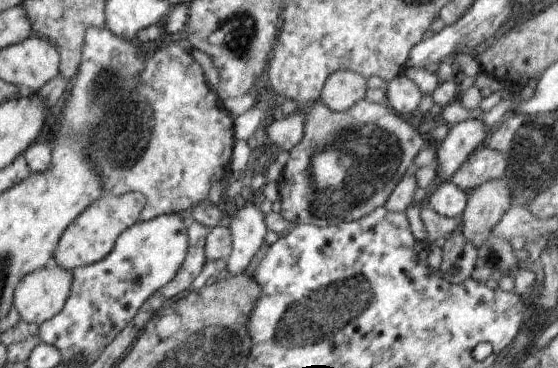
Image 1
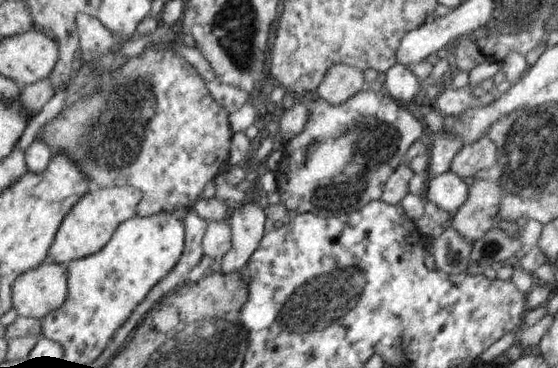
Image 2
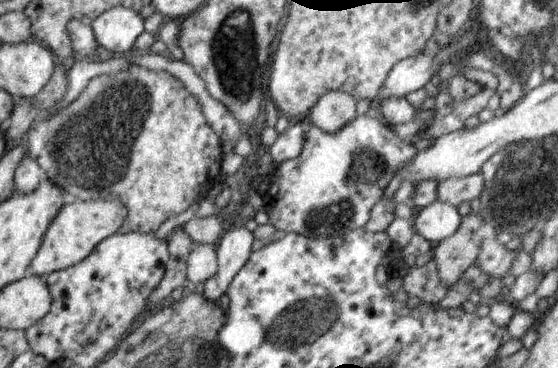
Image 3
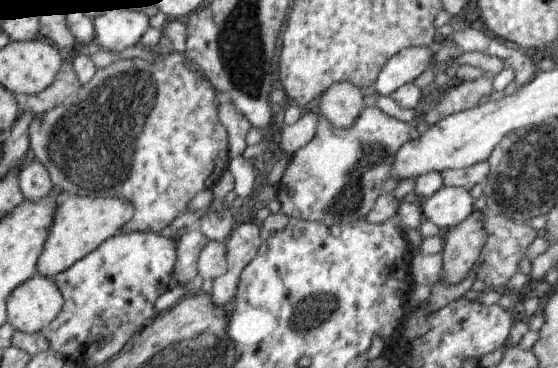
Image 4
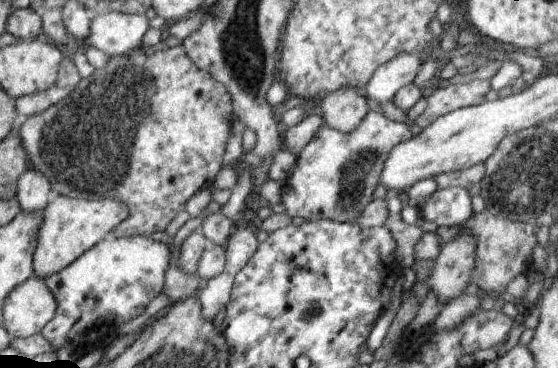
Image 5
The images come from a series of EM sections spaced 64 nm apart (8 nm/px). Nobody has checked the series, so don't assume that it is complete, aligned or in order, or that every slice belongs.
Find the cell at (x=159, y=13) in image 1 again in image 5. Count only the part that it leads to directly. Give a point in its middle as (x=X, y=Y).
(x=115, y=34)

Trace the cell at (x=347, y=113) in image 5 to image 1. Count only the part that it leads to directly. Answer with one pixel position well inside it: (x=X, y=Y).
(x=344, y=88)

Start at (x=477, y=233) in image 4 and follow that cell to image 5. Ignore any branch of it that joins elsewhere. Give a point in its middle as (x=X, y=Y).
(x=450, y=278)

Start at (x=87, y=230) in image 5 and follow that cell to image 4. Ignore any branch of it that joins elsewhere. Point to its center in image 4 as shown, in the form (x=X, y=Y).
(x=82, y=223)

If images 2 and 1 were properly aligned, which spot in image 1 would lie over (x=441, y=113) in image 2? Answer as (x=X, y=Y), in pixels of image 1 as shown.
(x=442, y=125)

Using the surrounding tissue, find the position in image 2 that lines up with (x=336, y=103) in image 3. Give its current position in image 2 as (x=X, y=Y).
(x=342, y=80)

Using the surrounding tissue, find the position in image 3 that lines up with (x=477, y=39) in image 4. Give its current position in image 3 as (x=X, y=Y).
(x=472, y=56)

